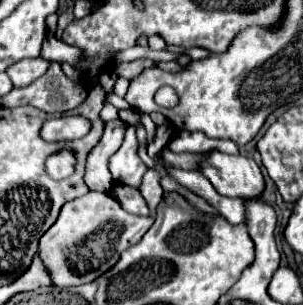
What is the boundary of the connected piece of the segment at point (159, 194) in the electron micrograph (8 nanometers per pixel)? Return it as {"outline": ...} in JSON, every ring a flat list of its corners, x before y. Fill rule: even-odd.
{"outline":[[157,163,155,169,148,169,145,173,142,184,139,188,148,206,151,210,151,216,155,215,156,208,158,204,161,202,161,199,164,195,164,190,160,185,160,181,163,177,167,176,165,169,161,165]]}

